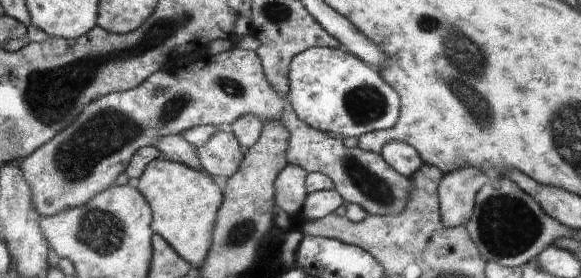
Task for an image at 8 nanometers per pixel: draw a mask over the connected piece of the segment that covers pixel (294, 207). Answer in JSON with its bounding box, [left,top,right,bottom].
[274,163,309,216]

